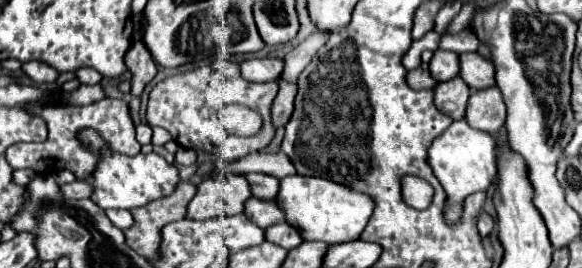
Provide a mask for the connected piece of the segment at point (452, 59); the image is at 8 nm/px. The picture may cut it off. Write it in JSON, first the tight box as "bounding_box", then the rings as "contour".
{"bounding_box":[429,51,459,81],"contour":[[[435,51],[429,63],[429,71],[433,73],[435,81],[453,79],[459,73],[459,55],[451,51]]]}

